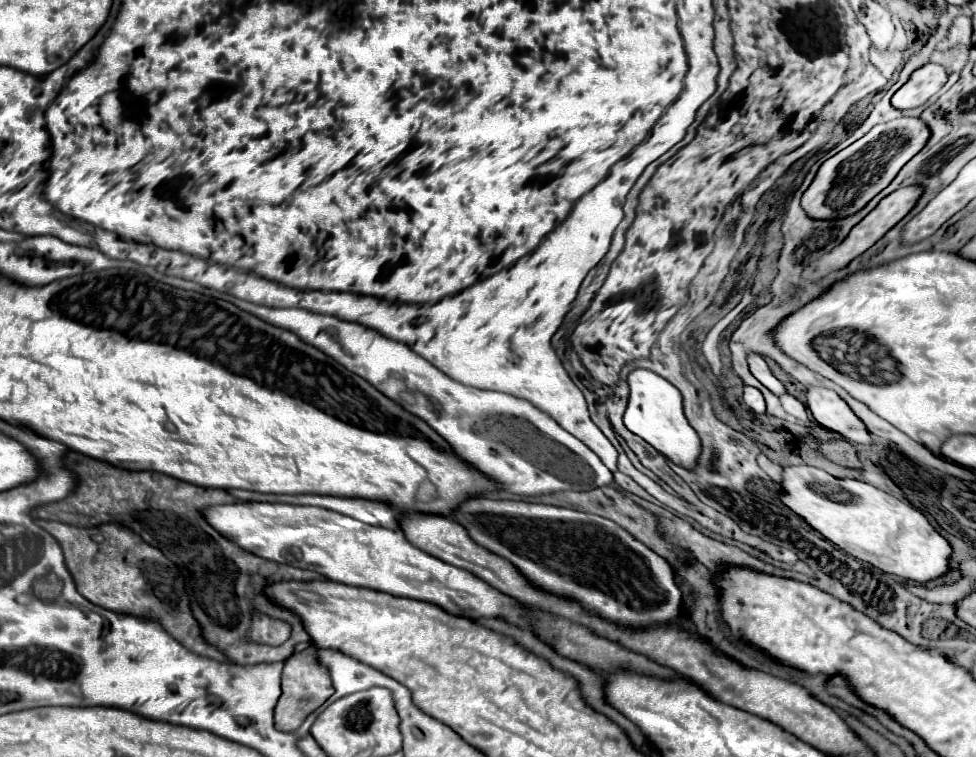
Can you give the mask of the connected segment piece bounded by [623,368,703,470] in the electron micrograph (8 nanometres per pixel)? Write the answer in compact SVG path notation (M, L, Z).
M641 368L633 370L629 374L627 384L631 388L631 394L629 394L627 412L623 416L625 426L633 434L643 438L647 444L651 444L659 454L669 458L673 464L687 468L687 470L695 470L697 462L701 458L703 446L701 446L699 434L693 430L693 426L687 422L687 418L683 414L681 392L665 378L657 376L655 372L641 370Z

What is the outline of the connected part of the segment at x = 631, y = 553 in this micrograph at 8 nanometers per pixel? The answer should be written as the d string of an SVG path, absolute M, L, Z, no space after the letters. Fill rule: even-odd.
M469 500L463 504L455 518L469 532L469 536L481 544L483 548L507 558L511 564L519 568L527 580L535 586L577 600L591 612L597 612L601 618L629 624L629 626L647 626L655 622L681 622L689 630L695 630L693 622L681 614L681 590L675 584L675 572L665 558L655 554L651 548L635 540L627 530L619 528L613 520L603 516L547 506L547 504L531 504L531 502L515 502L515 500Z

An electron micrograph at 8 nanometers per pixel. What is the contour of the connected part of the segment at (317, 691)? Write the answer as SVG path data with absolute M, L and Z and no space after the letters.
M309 644L309 648L297 654L297 662L289 662L289 674L283 674L283 696L275 706L275 728L279 728L281 732L295 732L303 724L303 720L311 712L315 712L331 694L331 674L319 662L317 646Z

